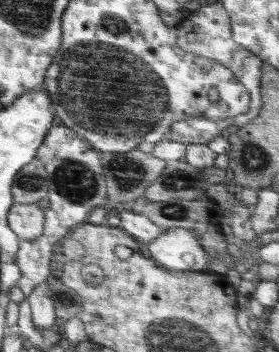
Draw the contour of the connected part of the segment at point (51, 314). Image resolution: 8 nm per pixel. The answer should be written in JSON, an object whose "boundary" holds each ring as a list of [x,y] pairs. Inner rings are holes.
{"boundary":[[[48,283],[35,286],[27,299],[32,314],[32,324],[35,329],[56,329],[60,322],[57,309],[54,307],[53,295]]]}

